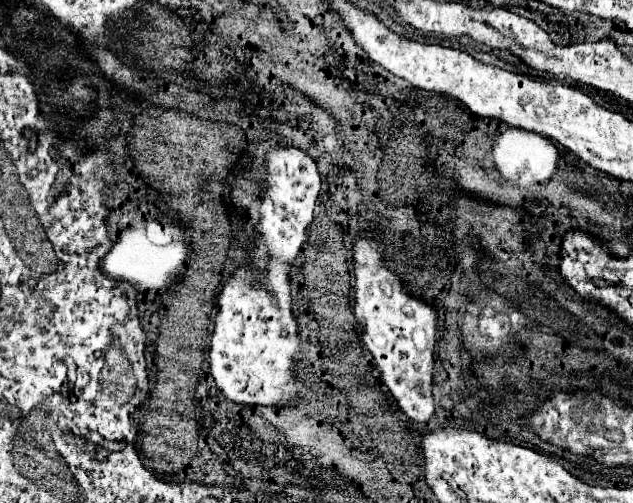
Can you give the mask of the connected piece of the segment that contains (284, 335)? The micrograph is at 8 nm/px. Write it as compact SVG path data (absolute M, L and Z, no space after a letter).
M273 148L267 154L267 190L261 200L261 220L263 220L263 240L255 240L255 250L249 258L249 264L239 268L235 276L229 278L219 296L219 312L215 316L215 330L211 336L209 350L209 370L215 378L219 390L235 403L249 406L287 406L295 404L297 396L309 400L309 404L321 406L315 396L319 384L307 386L309 362L301 362L301 372L293 372L293 356L299 352L301 340L297 336L297 320L291 312L291 292L289 292L289 268L295 256L301 250L301 244L307 240L305 230L313 220L313 208L319 194L319 172L313 158L297 148Z

